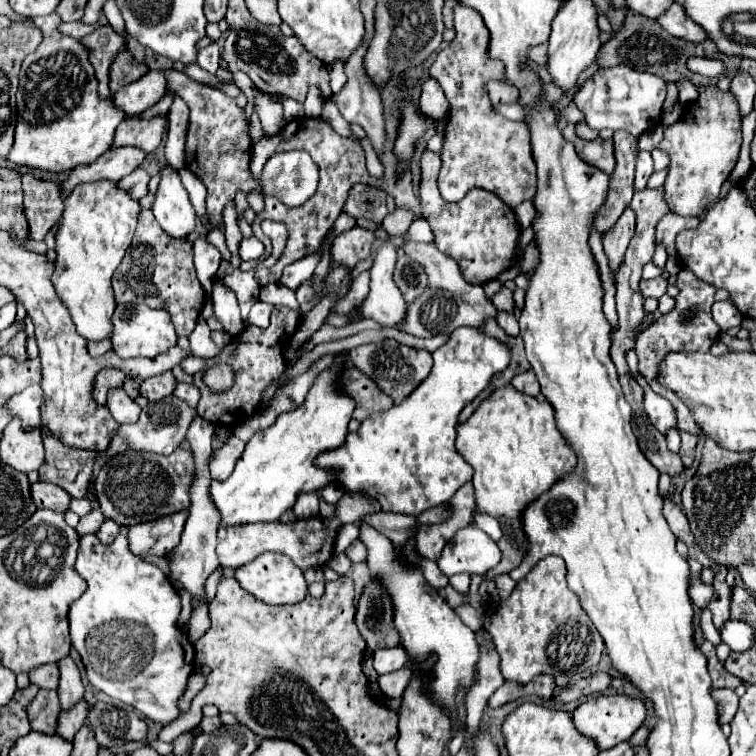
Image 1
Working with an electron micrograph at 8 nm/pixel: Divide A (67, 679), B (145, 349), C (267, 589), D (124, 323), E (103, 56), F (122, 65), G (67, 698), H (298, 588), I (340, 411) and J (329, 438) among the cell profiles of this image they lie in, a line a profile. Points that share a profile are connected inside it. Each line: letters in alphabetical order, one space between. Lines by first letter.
A G
B D
C H
E
F
I J

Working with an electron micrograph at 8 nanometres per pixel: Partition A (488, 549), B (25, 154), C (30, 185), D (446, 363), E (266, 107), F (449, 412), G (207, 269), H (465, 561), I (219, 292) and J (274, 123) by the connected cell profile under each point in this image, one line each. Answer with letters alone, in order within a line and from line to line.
A H
B
C
D F
E J
G
I

